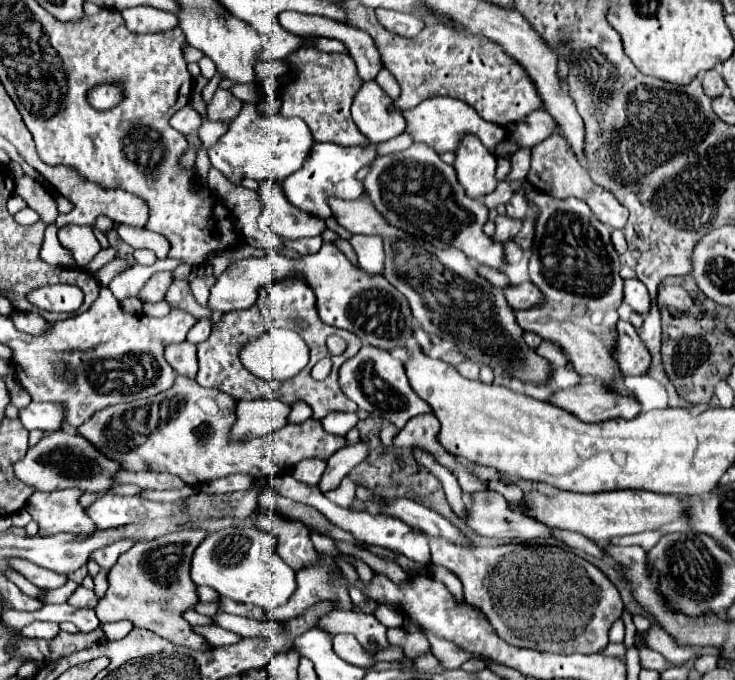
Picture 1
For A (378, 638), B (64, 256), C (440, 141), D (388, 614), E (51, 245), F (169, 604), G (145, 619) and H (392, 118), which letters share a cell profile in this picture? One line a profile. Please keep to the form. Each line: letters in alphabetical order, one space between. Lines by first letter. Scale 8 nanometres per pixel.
A
B E
C
D
F G
H

